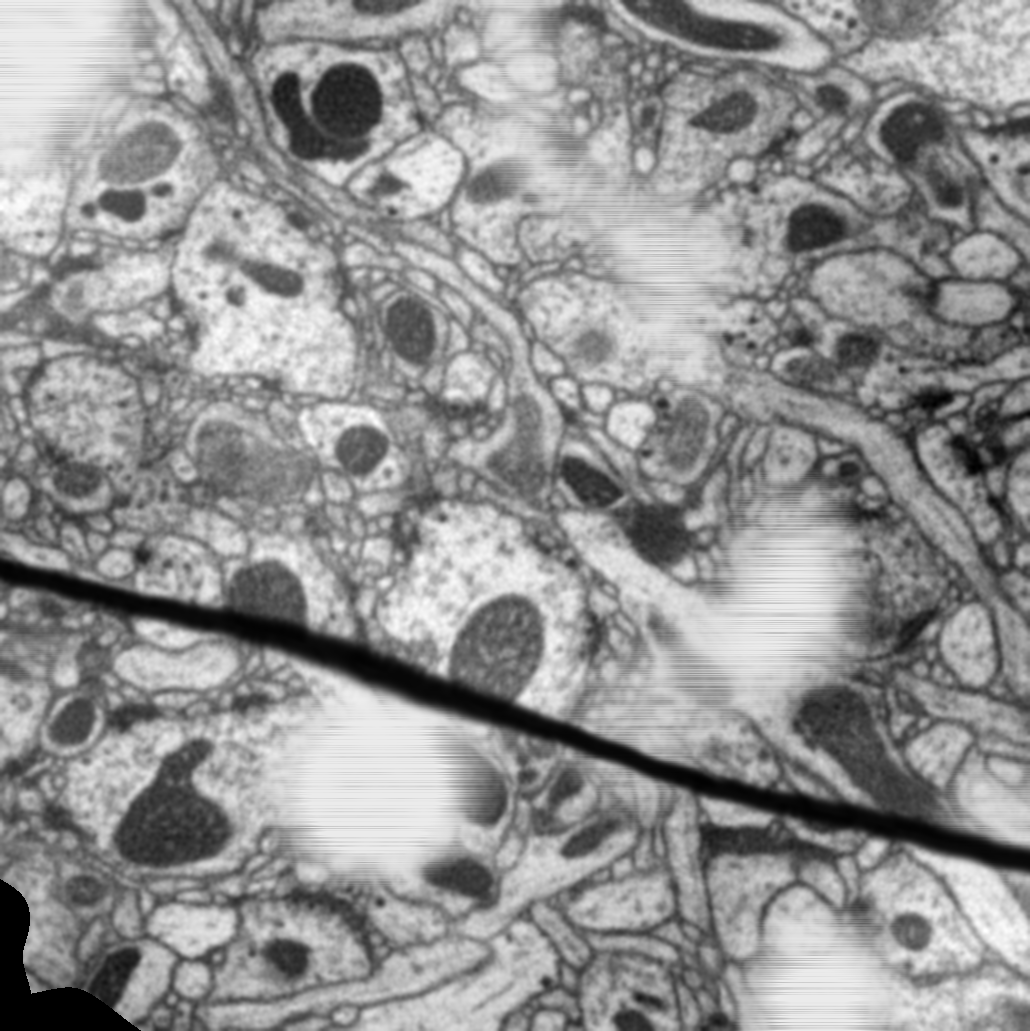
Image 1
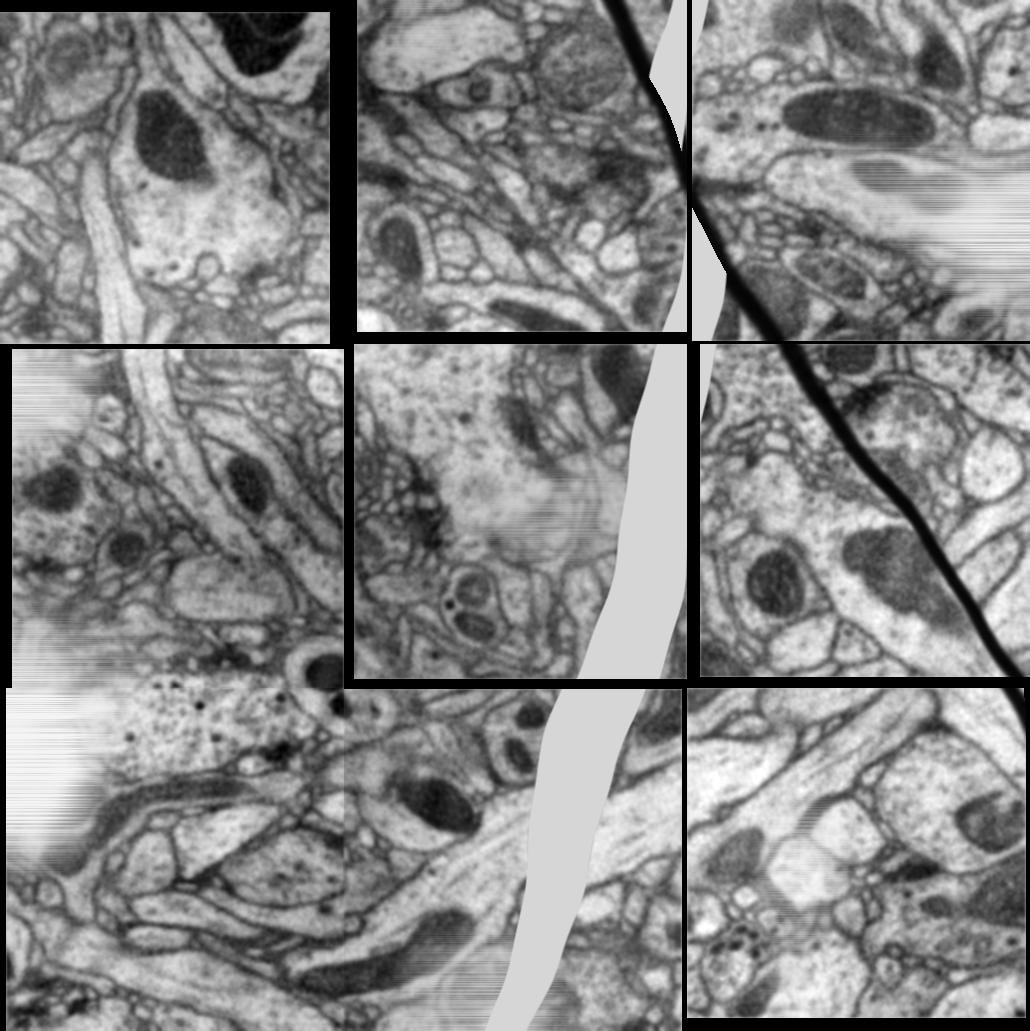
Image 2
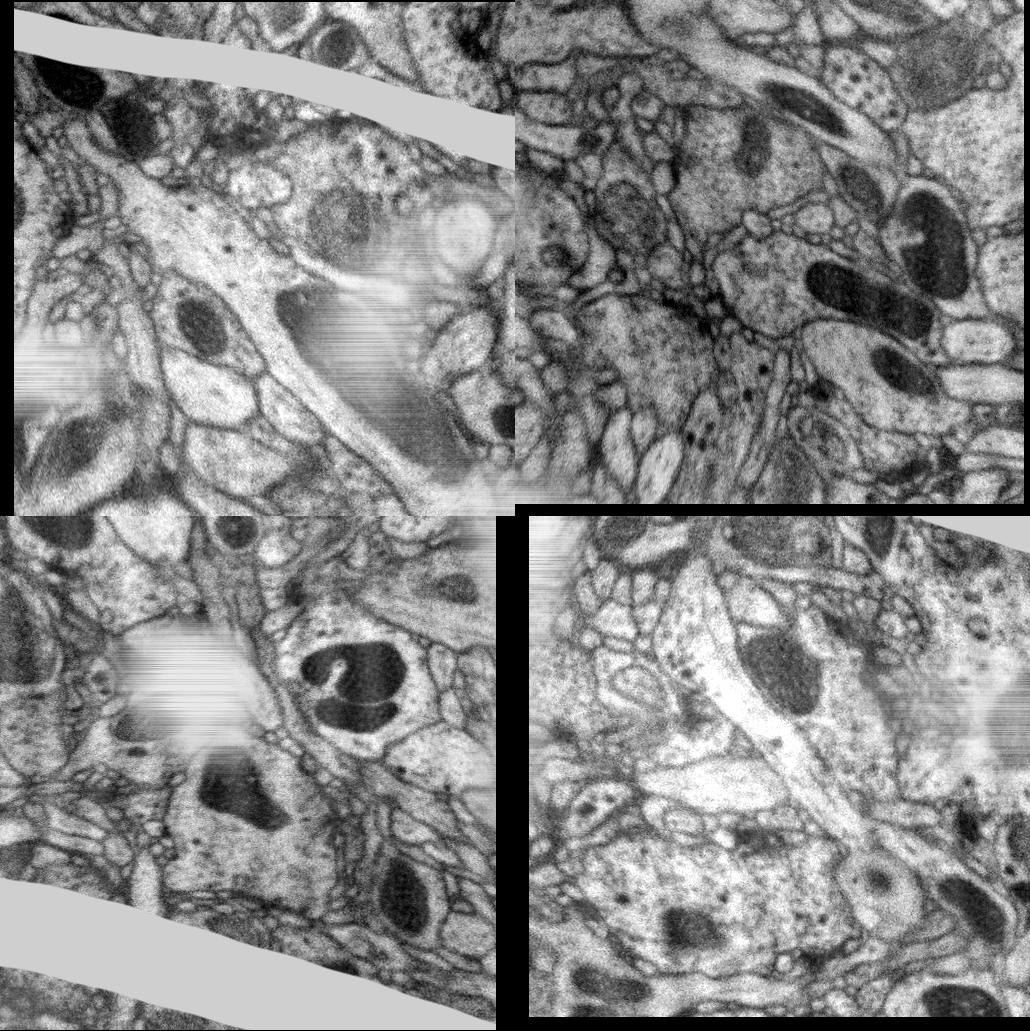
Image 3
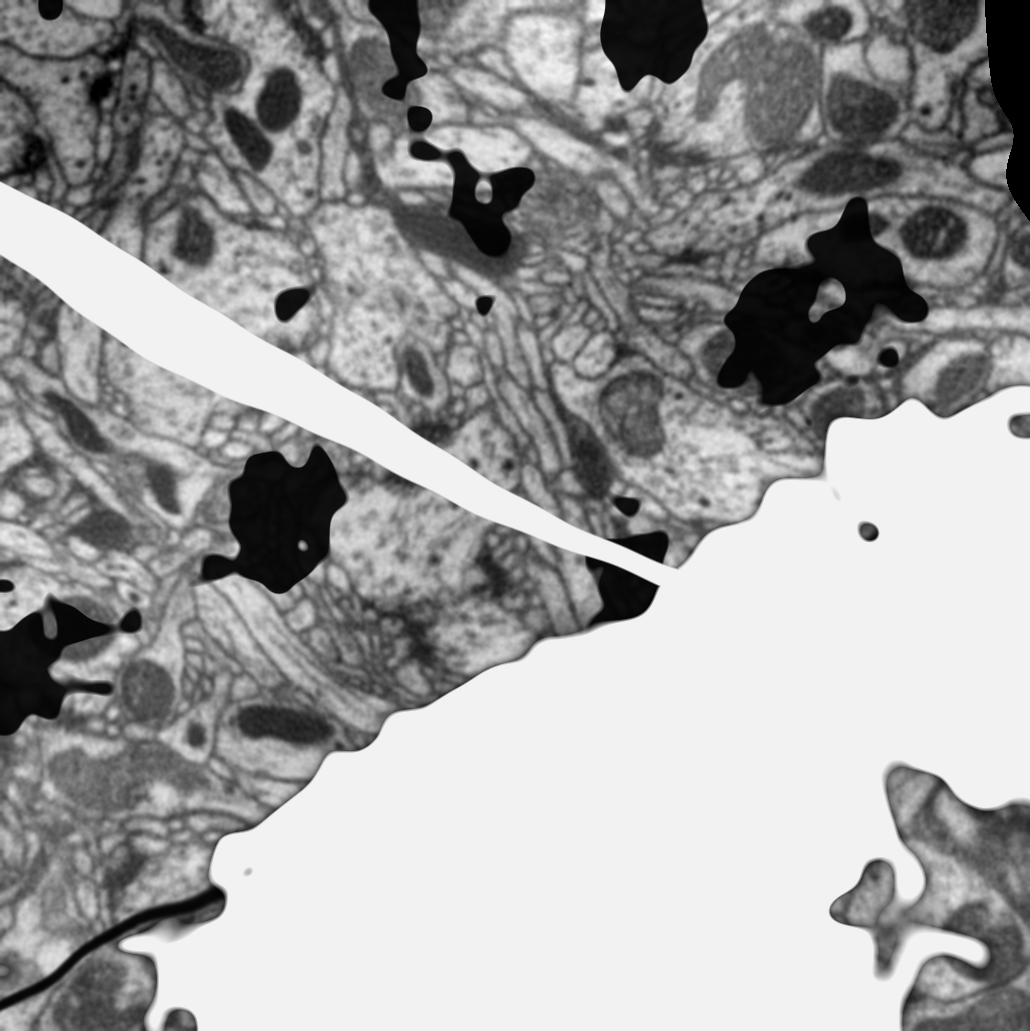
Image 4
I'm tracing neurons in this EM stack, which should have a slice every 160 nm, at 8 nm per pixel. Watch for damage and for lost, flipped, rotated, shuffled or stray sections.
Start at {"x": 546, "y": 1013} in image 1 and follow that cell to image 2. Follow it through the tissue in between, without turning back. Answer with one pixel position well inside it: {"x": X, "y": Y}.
{"x": 598, "y": 909}

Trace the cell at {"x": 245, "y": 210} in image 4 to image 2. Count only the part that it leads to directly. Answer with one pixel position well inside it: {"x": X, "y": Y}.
{"x": 189, "y": 63}

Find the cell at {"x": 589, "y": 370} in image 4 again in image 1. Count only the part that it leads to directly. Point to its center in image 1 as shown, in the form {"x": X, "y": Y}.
{"x": 628, "y": 422}

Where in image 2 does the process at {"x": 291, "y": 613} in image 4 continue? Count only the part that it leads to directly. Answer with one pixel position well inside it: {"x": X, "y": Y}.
{"x": 331, "y": 443}

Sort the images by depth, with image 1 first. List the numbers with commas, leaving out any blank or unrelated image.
1, 3, 2, 4

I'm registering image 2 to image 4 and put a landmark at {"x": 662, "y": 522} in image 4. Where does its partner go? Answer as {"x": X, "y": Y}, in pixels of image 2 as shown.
{"x": 729, "y": 420}

